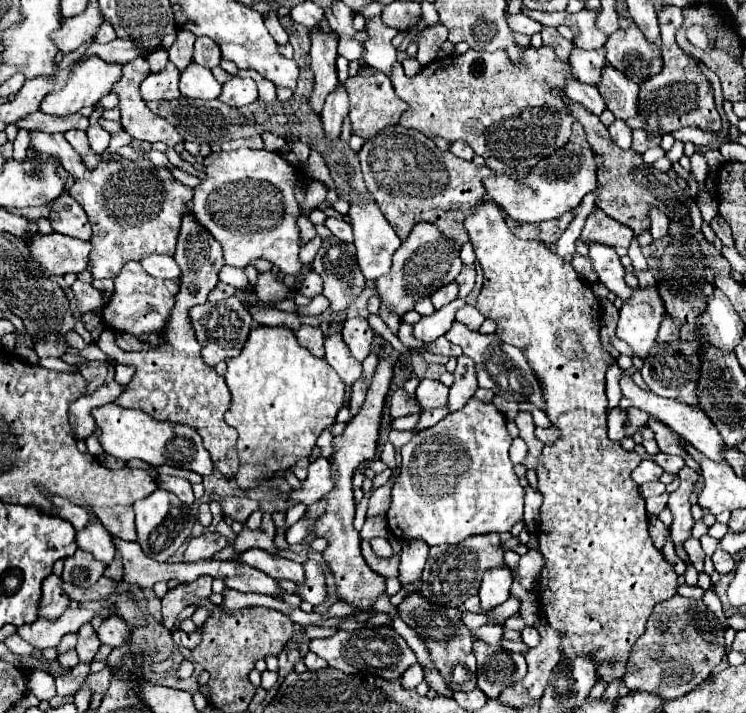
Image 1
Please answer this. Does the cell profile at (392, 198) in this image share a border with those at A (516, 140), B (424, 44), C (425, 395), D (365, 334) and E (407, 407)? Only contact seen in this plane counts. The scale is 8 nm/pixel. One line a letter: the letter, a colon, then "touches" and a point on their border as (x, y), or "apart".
A: touches (415, 129)
B: apart
C: apart
D: apart
E: apart

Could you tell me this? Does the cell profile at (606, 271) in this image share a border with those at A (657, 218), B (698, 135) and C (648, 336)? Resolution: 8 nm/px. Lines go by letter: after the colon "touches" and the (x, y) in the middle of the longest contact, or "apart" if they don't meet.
A: apart
B: apart
C: touches (630, 297)

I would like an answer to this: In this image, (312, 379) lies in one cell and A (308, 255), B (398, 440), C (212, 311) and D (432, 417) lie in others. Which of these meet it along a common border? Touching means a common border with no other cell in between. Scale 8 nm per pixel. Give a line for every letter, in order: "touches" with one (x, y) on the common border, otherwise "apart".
A: apart
B: apart
C: touches (242, 349)
D: apart

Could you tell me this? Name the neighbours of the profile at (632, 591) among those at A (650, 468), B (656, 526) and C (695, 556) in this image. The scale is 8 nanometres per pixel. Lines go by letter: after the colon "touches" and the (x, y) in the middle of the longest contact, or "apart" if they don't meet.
A: touches (631, 472)
B: touches (651, 537)
C: apart

